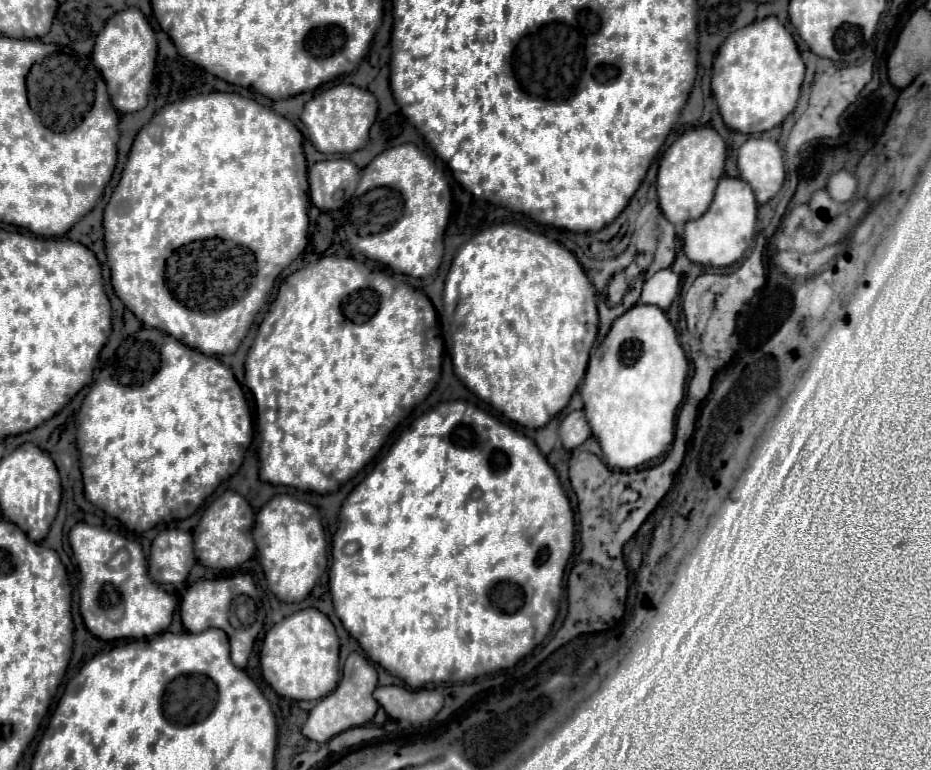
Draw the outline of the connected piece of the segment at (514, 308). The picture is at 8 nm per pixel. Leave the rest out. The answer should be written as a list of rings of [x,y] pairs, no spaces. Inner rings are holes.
[[[502,223],[485,228],[474,235],[465,246],[459,248],[457,256],[451,262],[449,274],[455,274],[455,286],[459,288],[459,306],[453,316],[453,368],[457,378],[481,400],[485,400],[489,406],[505,414],[509,420],[525,426],[525,428],[543,428],[557,412],[561,412],[571,396],[575,394],[589,362],[589,352],[597,340],[597,326],[599,326],[599,314],[597,314],[597,300],[595,300],[595,288],[589,282],[587,274],[583,272],[577,258],[561,243],[552,240],[544,233],[527,229],[523,226]]]

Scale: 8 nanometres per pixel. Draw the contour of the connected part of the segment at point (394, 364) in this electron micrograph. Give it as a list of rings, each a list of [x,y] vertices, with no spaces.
[[[325,255],[308,263],[305,268],[293,272],[291,276],[287,276],[267,316],[259,324],[255,342],[245,360],[245,386],[253,392],[257,408],[255,436],[259,437],[259,442],[255,443],[259,445],[253,442],[255,446],[253,450],[260,461],[259,478],[275,486],[293,486],[307,492],[337,492],[341,484],[351,480],[363,466],[367,466],[374,460],[385,445],[387,436],[393,432],[393,428],[399,424],[403,425],[403,422],[406,422],[407,428],[407,418],[428,398],[437,384],[444,352],[444,341],[438,321],[438,315],[431,300],[423,292],[411,288],[405,282],[393,280],[391,275],[384,271],[369,269],[365,264],[351,257]]]

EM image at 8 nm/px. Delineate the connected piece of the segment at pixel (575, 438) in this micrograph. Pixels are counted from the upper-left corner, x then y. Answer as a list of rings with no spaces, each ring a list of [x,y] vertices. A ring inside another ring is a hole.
[[[575,410],[575,412],[567,414],[565,420],[559,426],[559,436],[561,436],[561,442],[567,450],[573,450],[573,448],[581,446],[591,436],[591,428],[587,424],[585,412]]]

